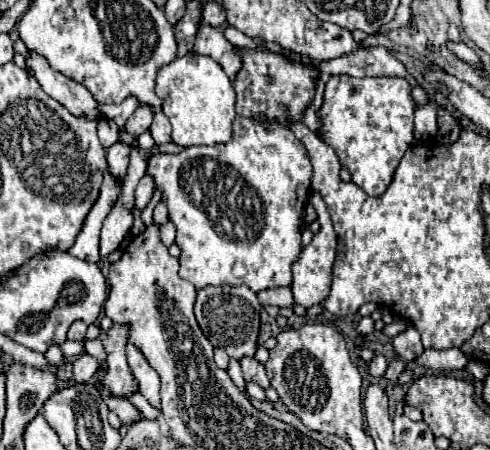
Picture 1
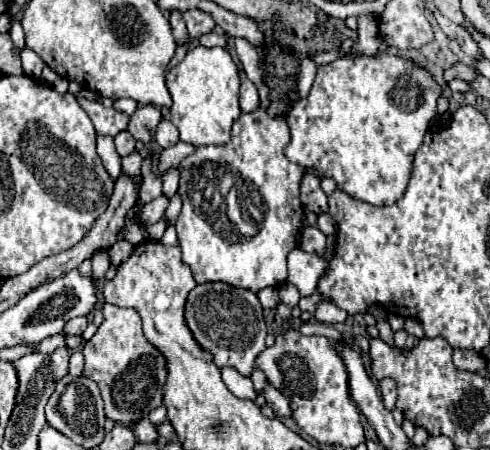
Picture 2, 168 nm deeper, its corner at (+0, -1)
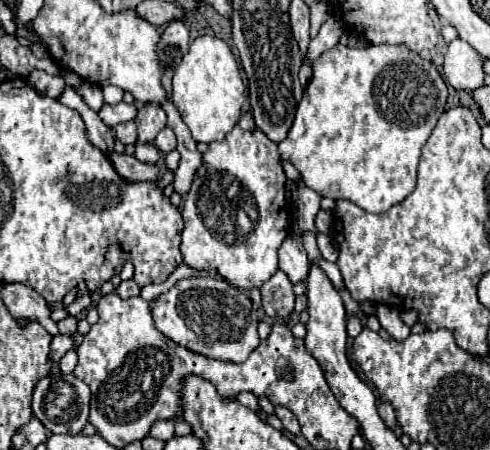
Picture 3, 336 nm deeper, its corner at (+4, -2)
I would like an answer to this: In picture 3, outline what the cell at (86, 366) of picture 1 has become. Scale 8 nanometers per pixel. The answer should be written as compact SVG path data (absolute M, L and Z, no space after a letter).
M72 349L72 351L68 351L68 353L58 361L58 367L60 367L62 373L72 373L74 367L76 367L76 363L78 363L78 357L76 357L76 351Z

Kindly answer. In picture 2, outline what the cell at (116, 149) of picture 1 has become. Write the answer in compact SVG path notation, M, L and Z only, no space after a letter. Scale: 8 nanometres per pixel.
M124 130L124 132L120 132L116 138L114 138L114 144L116 144L116 152L120 154L120 158L124 158L124 156L130 156L136 148L136 140L132 138L132 134L128 132L128 130Z

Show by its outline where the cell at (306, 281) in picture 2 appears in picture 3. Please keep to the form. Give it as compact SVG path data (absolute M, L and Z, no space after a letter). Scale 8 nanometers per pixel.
M288 235L284 239L284 243L278 249L278 265L294 285L300 281L306 281L310 259L304 251L300 235Z

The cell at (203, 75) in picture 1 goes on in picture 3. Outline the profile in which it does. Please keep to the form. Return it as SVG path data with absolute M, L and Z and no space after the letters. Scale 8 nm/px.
M200 35L190 43L190 51L184 55L182 63L174 69L174 95L172 103L188 125L192 139L198 143L222 141L226 133L234 129L242 115L244 103L244 83L240 77L238 63L228 47L218 37Z

